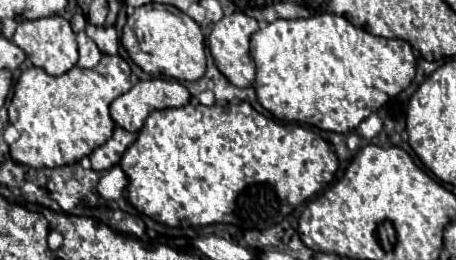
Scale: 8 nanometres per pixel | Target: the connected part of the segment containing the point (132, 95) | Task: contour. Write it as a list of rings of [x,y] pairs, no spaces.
[[[148,78],[136,82],[128,92],[110,104],[110,116],[116,126],[138,132],[146,116],[154,110],[180,108],[190,102],[190,92],[184,84],[166,78]]]

